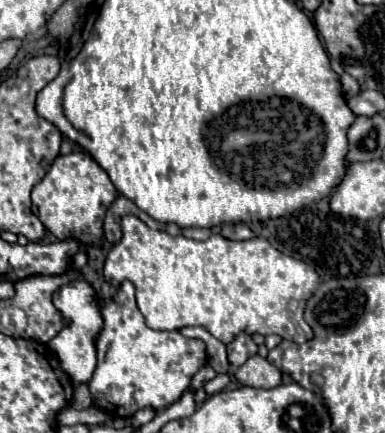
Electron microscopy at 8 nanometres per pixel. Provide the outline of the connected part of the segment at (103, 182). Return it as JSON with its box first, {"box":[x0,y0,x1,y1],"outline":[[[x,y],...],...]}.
{"box":[32,152,118,248],"outline":[[[72,152],[66,156],[58,156],[42,182],[38,182],[32,190],[32,208],[42,224],[58,238],[58,240],[76,240],[82,246],[98,248],[104,238],[104,216],[108,206],[118,198],[114,184],[108,174],[94,162],[94,158],[86,152]]]}

